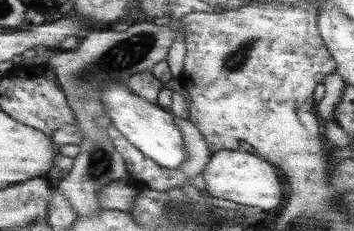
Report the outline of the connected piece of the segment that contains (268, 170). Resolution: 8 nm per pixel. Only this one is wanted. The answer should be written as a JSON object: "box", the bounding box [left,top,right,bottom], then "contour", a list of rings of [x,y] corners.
{"box":[205,151,283,211],"contour":[[[217,151],[211,155],[205,171],[205,187],[207,193],[215,199],[227,199],[245,207],[259,207],[261,211],[273,211],[283,201],[283,177],[279,171],[263,157],[243,153],[243,151]]]}

